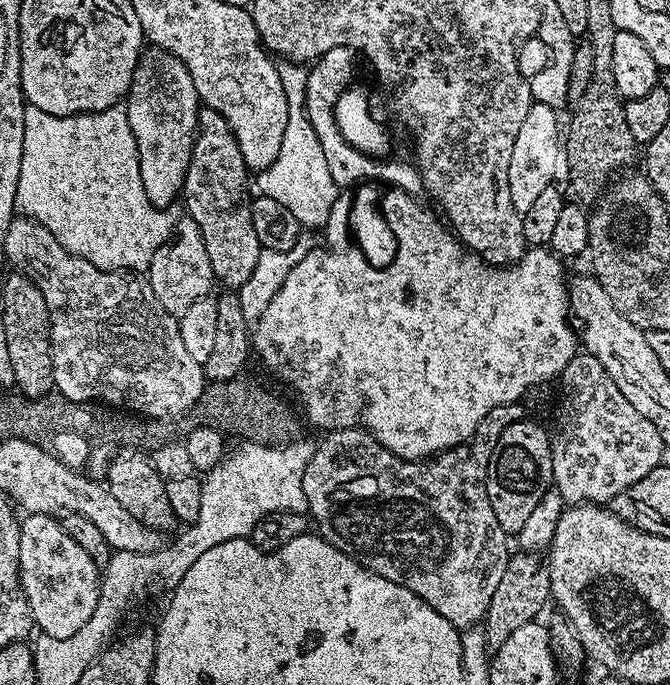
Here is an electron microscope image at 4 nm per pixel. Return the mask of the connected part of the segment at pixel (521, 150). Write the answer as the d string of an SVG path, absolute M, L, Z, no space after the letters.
M533 103L530 114L522 121L518 130L518 138L514 138L514 154L510 154L510 170L508 181L510 182L510 198L519 212L530 210L530 205L539 198L542 190L553 187L556 176L556 167L562 164L562 124L556 121L557 109L545 104Z

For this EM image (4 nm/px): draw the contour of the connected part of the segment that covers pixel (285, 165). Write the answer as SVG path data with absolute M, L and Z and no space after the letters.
M280 62L276 69L282 78L282 90L286 90L288 99L288 117L286 118L286 134L282 138L282 150L278 150L278 158L268 168L259 169L254 184L258 189L259 195L275 198L277 202L282 202L294 218L305 228L323 229L327 225L332 207L338 195L338 189L334 178L330 178L330 166L326 166L326 158L322 155L322 145L318 143L318 134L314 134L314 126L310 126L310 118L306 114L304 99L306 98L306 78L308 77L308 68L300 62Z

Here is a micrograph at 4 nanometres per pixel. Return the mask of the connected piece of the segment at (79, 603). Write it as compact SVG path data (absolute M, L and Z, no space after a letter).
M33 512L20 520L18 566L20 567L20 585L26 594L26 602L30 602L33 625L41 633L53 638L70 638L70 634L82 630L90 614L94 614L94 606L98 606L102 572L96 567L94 560L90 558L86 550L74 542L74 538L66 532L57 517L43 516Z

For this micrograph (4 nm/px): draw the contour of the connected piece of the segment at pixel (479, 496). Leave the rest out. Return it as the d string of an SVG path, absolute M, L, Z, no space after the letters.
M337 428L329 431L325 436L328 437L321 444L315 445L302 478L302 490L306 494L308 503L307 511L315 527L316 524L320 527L317 528L319 535L338 550L345 552L347 556L353 556L359 564L366 566L374 574L390 582L398 582L414 594L418 594L418 598L422 598L422 602L427 607L438 610L438 614L446 618L446 622L453 624L457 630L467 630L479 625L487 617L490 598L494 598L494 590L498 590L498 581L502 578L502 573L506 571L506 562L510 555L509 537L502 530L502 526L498 526L498 518L494 518L494 506L490 506L490 494L486 494L488 464L492 461L492 455L488 452L490 444L480 444L480 440L473 436L471 440L459 444L456 448L448 448L444 452L437 452L436 455L423 460L404 460L390 450L386 450L386 446L378 443L365 428Z

